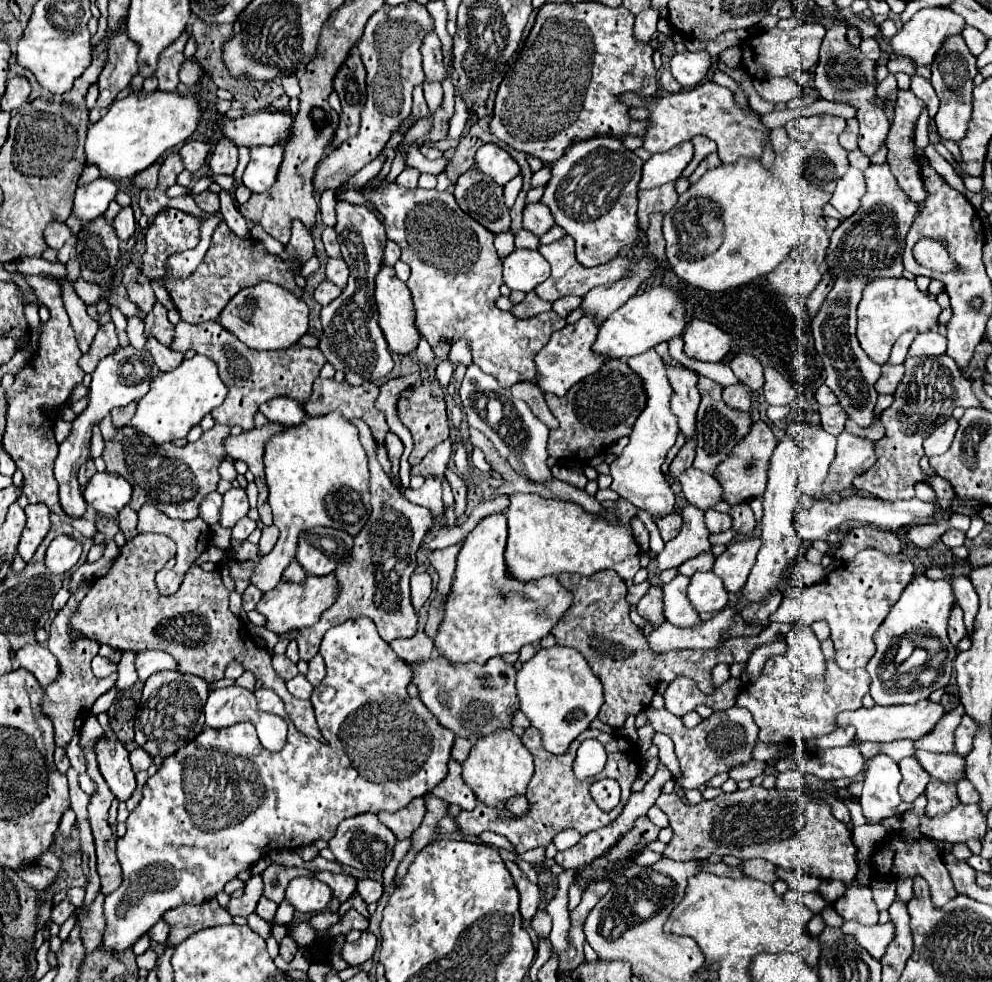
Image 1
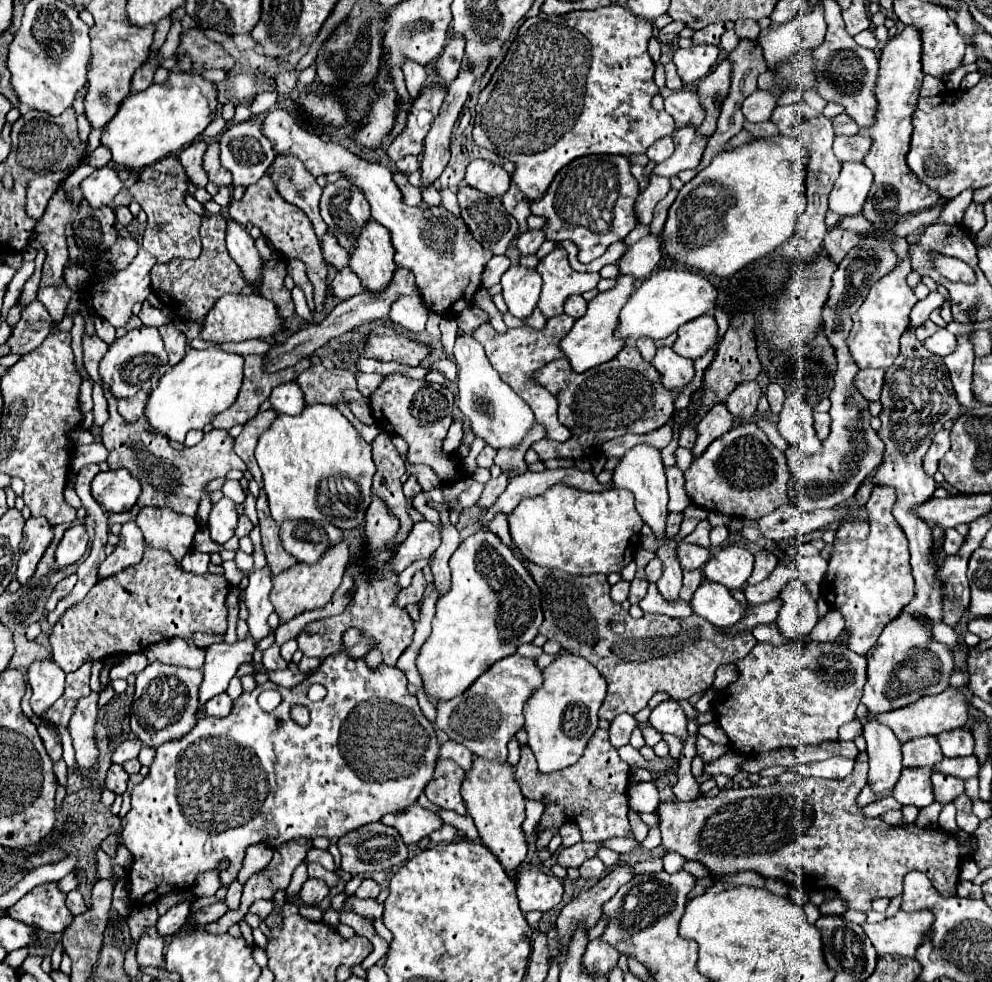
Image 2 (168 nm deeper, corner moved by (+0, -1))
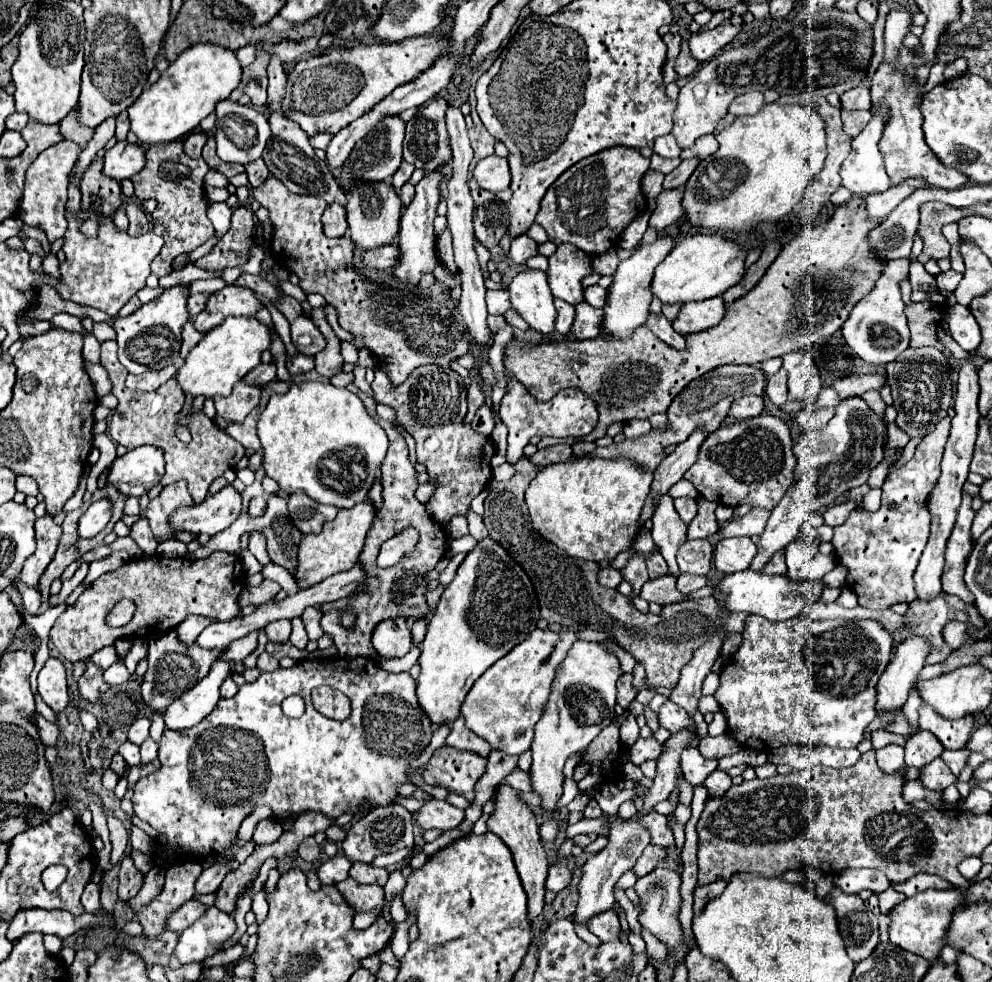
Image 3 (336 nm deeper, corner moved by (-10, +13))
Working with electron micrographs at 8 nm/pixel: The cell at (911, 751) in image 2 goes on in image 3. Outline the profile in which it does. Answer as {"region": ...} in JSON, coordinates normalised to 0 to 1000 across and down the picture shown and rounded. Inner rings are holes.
{"region":[[[929,743],[917,749],[911,762],[913,762],[913,780],[921,780],[921,782],[931,782],[952,766],[950,758],[946,758],[946,754],[938,749],[938,745],[929,745]]]}

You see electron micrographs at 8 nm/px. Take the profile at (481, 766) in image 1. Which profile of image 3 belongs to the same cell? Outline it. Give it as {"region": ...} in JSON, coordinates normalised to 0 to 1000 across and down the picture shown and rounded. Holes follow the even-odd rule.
{"region":[[[504,798],[500,804],[500,825],[498,831],[494,831],[492,835],[492,845],[498,847],[516,868],[520,886],[524,890],[528,908],[532,912],[532,937],[536,939],[548,925],[548,898],[552,892],[552,876],[550,876],[550,868],[544,859],[544,849],[542,849],[542,833],[538,831],[538,827],[534,825],[532,819],[528,819],[522,813],[522,807],[510,798]]]}

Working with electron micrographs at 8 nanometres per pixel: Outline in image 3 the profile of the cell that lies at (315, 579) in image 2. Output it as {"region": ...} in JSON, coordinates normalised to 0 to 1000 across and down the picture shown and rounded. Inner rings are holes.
{"region":[[[367,509],[353,519],[341,519],[339,527],[335,532],[329,532],[325,536],[325,542],[321,544],[308,544],[304,548],[302,560],[300,560],[300,582],[298,582],[298,593],[302,599],[310,599],[315,595],[321,595],[329,591],[335,585],[349,582],[361,572],[361,564],[365,562],[367,548],[375,536],[375,530],[379,525],[379,517],[373,509]]]}

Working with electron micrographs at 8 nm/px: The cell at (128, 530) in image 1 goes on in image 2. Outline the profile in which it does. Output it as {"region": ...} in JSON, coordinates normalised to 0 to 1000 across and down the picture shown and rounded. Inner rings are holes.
{"region":[[[127,532],[127,534],[123,534],[123,544],[121,544],[119,556],[101,574],[99,587],[101,589],[115,587],[117,582],[125,580],[129,574],[133,576],[135,572],[141,572],[143,564],[145,564],[145,546],[135,532]]]}

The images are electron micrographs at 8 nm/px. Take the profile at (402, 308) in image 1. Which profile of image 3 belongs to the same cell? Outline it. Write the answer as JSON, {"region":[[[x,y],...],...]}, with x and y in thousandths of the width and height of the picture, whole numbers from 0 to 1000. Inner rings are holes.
{"region":[[[369,185],[353,191],[349,196],[349,226],[353,232],[353,242],[357,248],[371,255],[395,248],[403,232],[403,214],[405,206],[399,193],[389,185]]]}

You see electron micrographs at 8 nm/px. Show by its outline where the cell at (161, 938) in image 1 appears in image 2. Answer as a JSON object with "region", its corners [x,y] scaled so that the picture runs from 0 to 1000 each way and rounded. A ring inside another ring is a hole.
{"region":[[[183,919],[183,921],[177,921],[173,923],[165,933],[161,933],[157,945],[159,945],[159,951],[161,953],[173,953],[181,947],[181,943],[188,939],[190,931],[192,931],[192,921],[194,919]]]}

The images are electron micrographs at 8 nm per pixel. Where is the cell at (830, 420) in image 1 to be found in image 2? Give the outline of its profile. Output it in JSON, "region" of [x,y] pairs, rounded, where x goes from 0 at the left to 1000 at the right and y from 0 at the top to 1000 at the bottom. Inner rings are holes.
{"region":[[[821,420],[821,434],[823,434],[825,444],[829,448],[833,448],[837,442],[837,422],[835,420]]]}

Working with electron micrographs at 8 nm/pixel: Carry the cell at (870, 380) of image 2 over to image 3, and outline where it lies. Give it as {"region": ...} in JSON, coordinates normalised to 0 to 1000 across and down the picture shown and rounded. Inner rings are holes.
{"region":[[[859,381],[859,383],[843,387],[837,395],[845,399],[845,405],[849,409],[859,403],[869,403],[869,399],[873,397],[887,397],[891,389],[893,385],[889,381]]]}

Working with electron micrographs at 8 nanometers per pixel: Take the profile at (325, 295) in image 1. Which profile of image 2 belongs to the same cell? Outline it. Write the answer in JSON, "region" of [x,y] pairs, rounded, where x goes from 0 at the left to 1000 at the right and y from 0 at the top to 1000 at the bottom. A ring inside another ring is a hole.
{"region":[[[347,273],[345,277],[341,277],[333,291],[335,291],[335,299],[343,305],[355,303],[355,301],[367,297],[367,291],[365,291],[363,283],[359,283],[359,279],[353,273]]]}

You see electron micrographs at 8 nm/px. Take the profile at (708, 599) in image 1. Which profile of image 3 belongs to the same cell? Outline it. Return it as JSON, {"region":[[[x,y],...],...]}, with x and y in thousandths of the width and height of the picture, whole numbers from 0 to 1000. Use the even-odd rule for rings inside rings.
{"region":[[[748,580],[740,582],[736,587],[730,587],[722,599],[734,605],[734,621],[736,623],[752,623],[752,625],[764,625],[776,633],[788,633],[796,631],[808,625],[808,621],[815,615],[821,615],[827,611],[829,601],[833,593],[831,591],[810,591],[802,595],[794,587],[774,587],[770,582],[760,582],[760,580]]]}

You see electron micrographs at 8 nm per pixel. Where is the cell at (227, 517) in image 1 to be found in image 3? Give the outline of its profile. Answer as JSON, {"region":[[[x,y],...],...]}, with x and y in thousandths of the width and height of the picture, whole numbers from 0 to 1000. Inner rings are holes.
{"region":[[[228,495],[220,503],[208,505],[208,509],[202,513],[177,517],[171,523],[169,534],[175,540],[214,546],[230,538],[242,525],[242,517],[244,517],[242,503],[234,495]]]}

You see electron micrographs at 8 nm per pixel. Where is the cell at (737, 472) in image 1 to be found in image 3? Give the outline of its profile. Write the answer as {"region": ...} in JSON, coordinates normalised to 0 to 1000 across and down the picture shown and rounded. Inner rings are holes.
{"region":[[[766,422],[764,426],[756,426],[740,432],[728,432],[728,436],[714,442],[704,458],[704,468],[700,470],[700,475],[696,475],[690,487],[696,489],[704,499],[704,503],[712,509],[738,517],[746,513],[756,513],[758,517],[778,519],[800,489],[800,475],[802,475],[802,464],[798,462],[798,446],[792,430],[776,422]]]}

